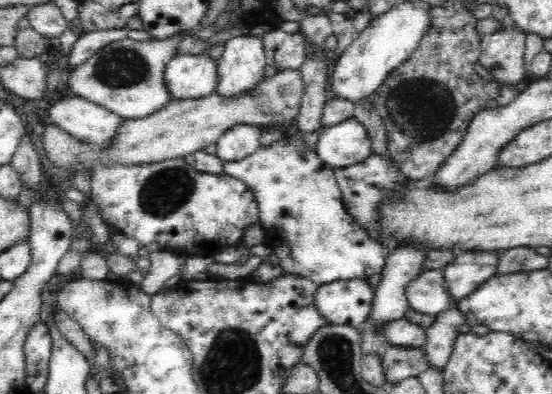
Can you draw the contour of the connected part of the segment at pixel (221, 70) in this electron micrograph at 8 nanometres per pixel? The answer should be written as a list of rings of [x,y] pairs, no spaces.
[[[240,35],[228,40],[217,64],[215,93],[223,97],[250,94],[264,82],[266,65],[262,39]]]

